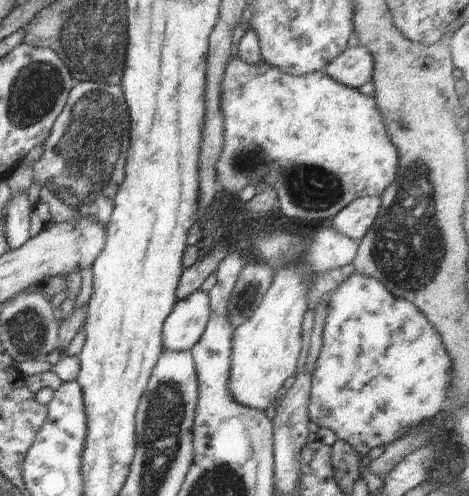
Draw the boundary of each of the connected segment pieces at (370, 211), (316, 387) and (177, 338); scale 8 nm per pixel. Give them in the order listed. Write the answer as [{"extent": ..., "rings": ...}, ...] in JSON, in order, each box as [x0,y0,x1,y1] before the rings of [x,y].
[{"extent":[331,196,381,241],"rings":[[[379,196],[360,197],[335,214],[331,225],[344,236],[360,241],[376,222],[380,207],[381,198]]]},{"extent":[309,271,452,456],"rings":[[[354,271],[339,287],[332,291],[330,300],[327,302],[327,313],[325,318],[322,347],[316,360],[315,368],[311,374],[311,393],[309,402],[309,420],[322,428],[329,428],[336,434],[338,439],[345,440],[356,452],[362,456],[368,454],[376,446],[387,446],[400,436],[404,436],[412,426],[432,419],[444,408],[447,393],[451,384],[452,361],[448,352],[442,344],[438,331],[430,324],[430,321],[411,302],[395,297],[388,289],[376,279],[361,275]]]},{"extent":[163,289,211,351],"rings":[[[202,289],[177,299],[163,326],[163,346],[171,351],[191,349],[202,336],[211,311],[210,297]]]}]

